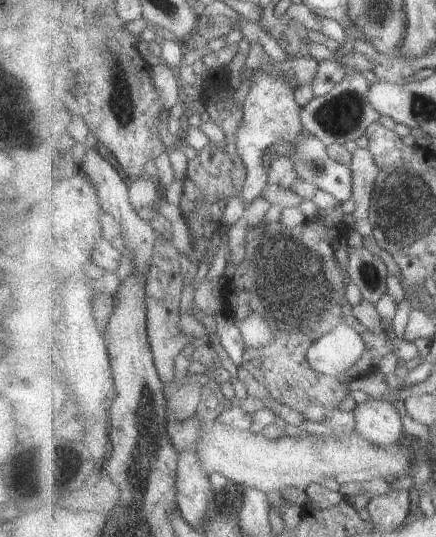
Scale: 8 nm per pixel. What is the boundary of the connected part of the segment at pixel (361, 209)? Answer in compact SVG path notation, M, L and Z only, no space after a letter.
M358 148L351 164L354 177L355 229L364 237L374 235L374 224L371 221L372 201L380 174L374 152L369 148Z

